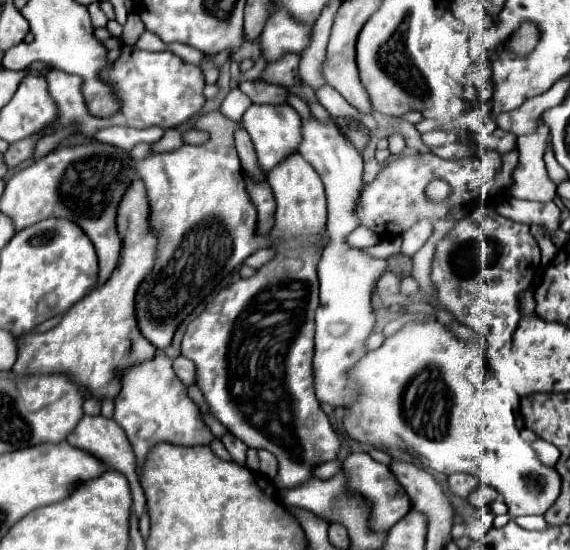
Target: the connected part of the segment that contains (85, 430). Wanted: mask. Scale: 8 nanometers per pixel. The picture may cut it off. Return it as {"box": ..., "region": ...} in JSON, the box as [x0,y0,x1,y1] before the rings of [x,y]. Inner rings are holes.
{"box":[66,415,146,519],"region":[[[84,415],[80,419],[80,423],[76,425],[76,429],[68,435],[66,439],[72,447],[78,447],[78,449],[84,449],[88,453],[92,453],[94,457],[98,457],[100,461],[104,461],[110,469],[114,471],[120,471],[128,477],[130,481],[130,489],[132,489],[132,510],[134,510],[138,519],[141,518],[146,506],[145,496],[142,495],[142,489],[140,489],[140,483],[136,479],[136,455],[128,443],[128,437],[124,435],[122,427],[114,421],[114,419],[106,419],[104,415]]]}

